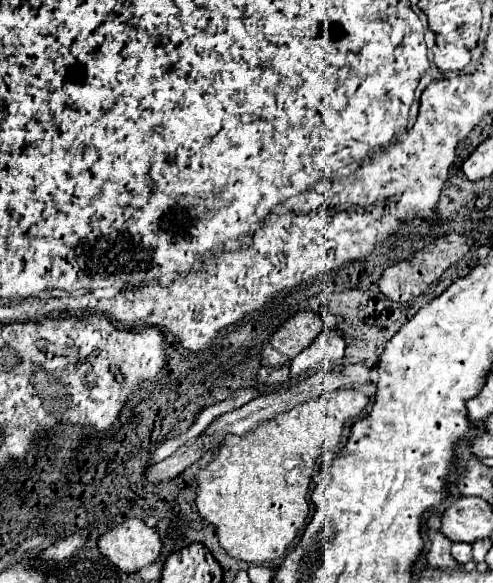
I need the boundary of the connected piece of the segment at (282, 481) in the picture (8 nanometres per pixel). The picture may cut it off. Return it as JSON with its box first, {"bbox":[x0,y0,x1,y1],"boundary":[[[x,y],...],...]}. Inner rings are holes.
{"bbox":[196,389,368,563],"boundary":[[[338,389],[278,415],[244,437],[226,437],[218,455],[196,475],[198,513],[216,525],[226,553],[244,563],[272,563],[284,557],[308,521],[308,487],[316,457],[338,449],[348,417],[360,417],[368,397],[356,389]]]}

